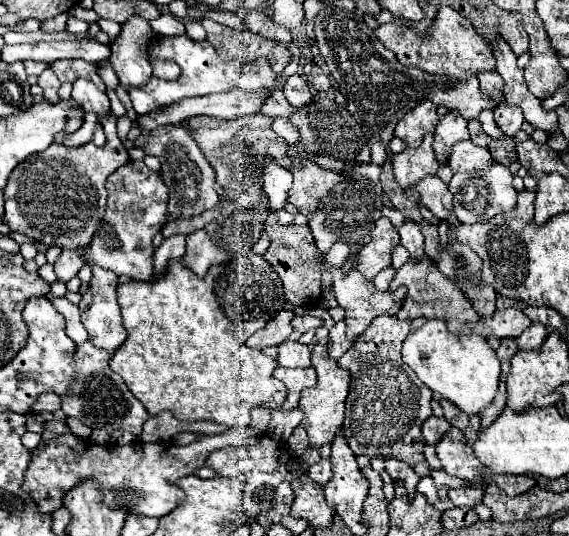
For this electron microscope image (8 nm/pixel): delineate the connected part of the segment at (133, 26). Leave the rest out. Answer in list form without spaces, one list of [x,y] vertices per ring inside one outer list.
[[[131,16],[121,34],[111,42],[111,64],[125,88],[143,86],[151,76],[151,64],[147,58],[147,44],[153,36],[149,20],[143,16]]]

